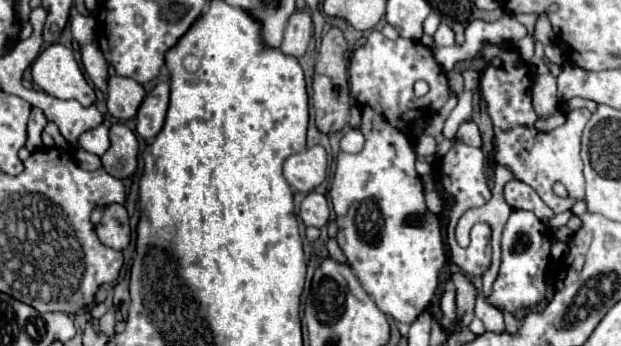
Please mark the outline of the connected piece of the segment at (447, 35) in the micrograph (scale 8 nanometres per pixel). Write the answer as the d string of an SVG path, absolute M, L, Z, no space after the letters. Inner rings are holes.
M441 21L441 27L439 31L433 35L435 37L435 47L439 45L449 45L449 43L455 43L455 33Z

